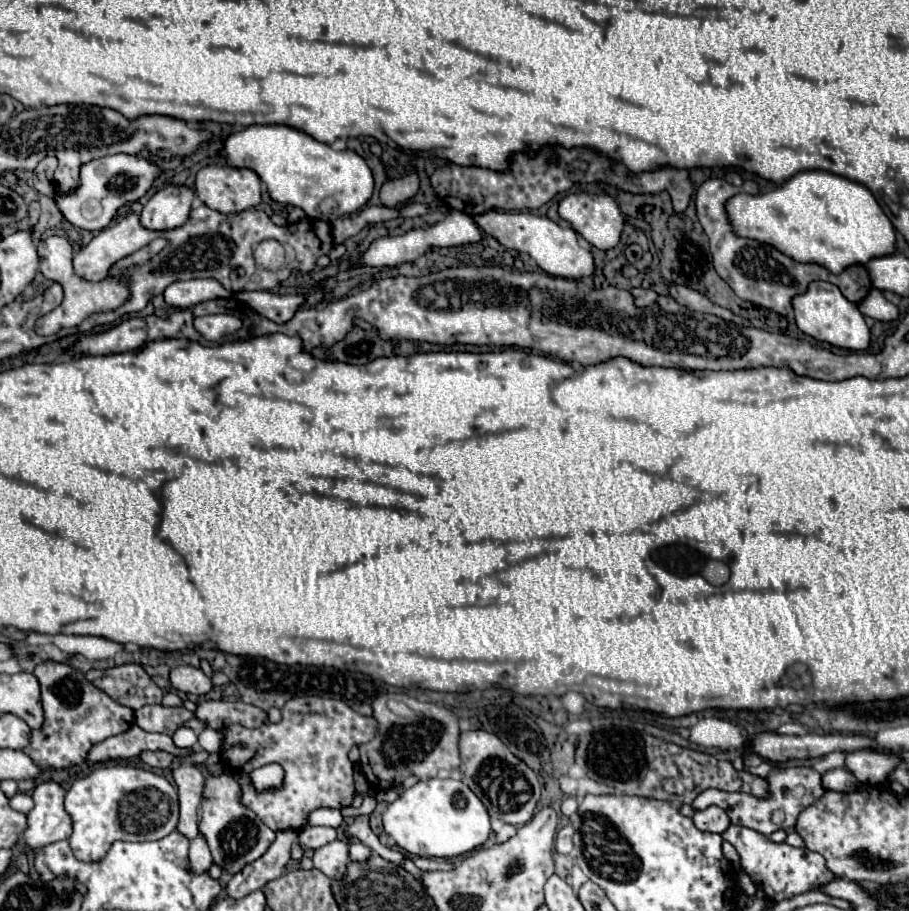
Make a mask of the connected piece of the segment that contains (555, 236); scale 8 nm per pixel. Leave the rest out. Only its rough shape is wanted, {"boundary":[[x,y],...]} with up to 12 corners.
{"boundary":[[487,211],[487,235],[549,275],[581,279],[593,255],[573,229],[533,213]]}

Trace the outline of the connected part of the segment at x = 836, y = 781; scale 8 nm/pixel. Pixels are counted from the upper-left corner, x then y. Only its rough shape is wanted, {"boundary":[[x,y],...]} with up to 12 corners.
{"boundary":[[831,769],[823,775],[829,791],[851,791],[859,783],[847,771]]}

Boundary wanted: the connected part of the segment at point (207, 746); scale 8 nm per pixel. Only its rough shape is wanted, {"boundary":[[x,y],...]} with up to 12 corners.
{"boundary":[[203,729],[199,745],[207,753],[219,753],[223,735]]}

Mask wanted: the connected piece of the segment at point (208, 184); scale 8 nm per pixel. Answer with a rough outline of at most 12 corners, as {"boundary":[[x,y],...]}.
{"boundary":[[203,167],[197,197],[219,213],[261,201],[249,169]]}

